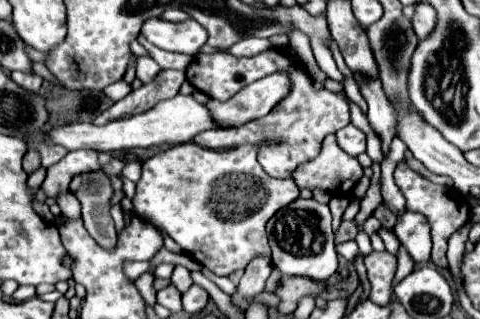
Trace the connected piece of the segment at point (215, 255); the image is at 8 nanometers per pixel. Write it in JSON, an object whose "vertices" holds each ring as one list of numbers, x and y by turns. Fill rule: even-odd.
{"vertices":[[187,142,159,152,143,162,141,178,131,202,135,216,165,230,185,254,209,268,213,274,227,276,239,268,245,268,253,256,271,254,265,224,279,208,291,204,297,196,299,186,293,180,279,180,265,174,257,162,255,146,245,144,227,150,209,150,197,146,195,142]]}

